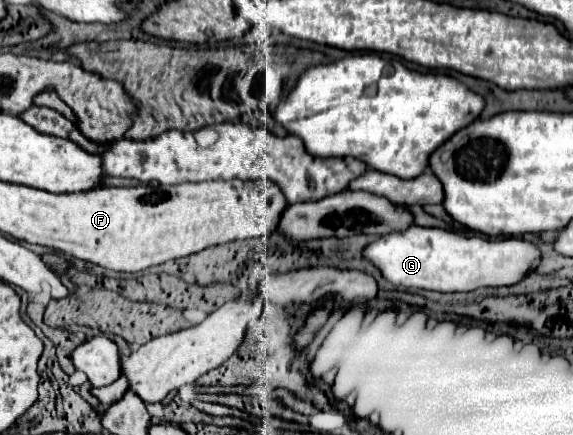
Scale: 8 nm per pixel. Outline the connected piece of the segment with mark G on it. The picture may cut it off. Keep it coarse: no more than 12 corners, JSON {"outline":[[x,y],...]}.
{"outline":[[411,225],[363,247],[395,287],[513,285],[539,263],[523,239]]}

